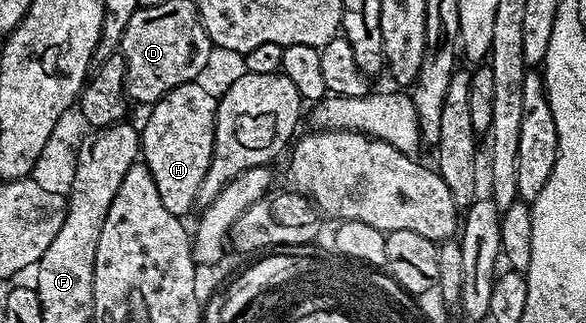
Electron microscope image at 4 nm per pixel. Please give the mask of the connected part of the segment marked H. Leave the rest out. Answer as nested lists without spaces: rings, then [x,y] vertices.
[[[198,80],[190,81],[170,89],[164,97],[150,106],[147,126],[141,129],[141,161],[149,167],[153,175],[153,183],[157,183],[157,195],[161,195],[161,203],[165,211],[174,217],[186,218],[186,213],[201,197],[199,188],[209,171],[209,163],[213,155],[213,134],[215,132],[216,94],[211,94]]]

